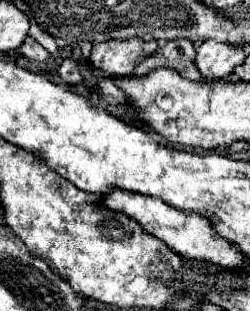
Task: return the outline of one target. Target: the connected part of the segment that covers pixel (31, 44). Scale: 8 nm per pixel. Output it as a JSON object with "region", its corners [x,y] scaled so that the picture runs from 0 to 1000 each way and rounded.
{"region":[[[124,116],[100,122],[100,135],[84,141],[76,167],[84,167],[100,186],[140,193],[140,199],[180,199],[180,193],[196,186],[196,167],[188,167],[188,161],[148,135],[148,129],[132,129]]]}

